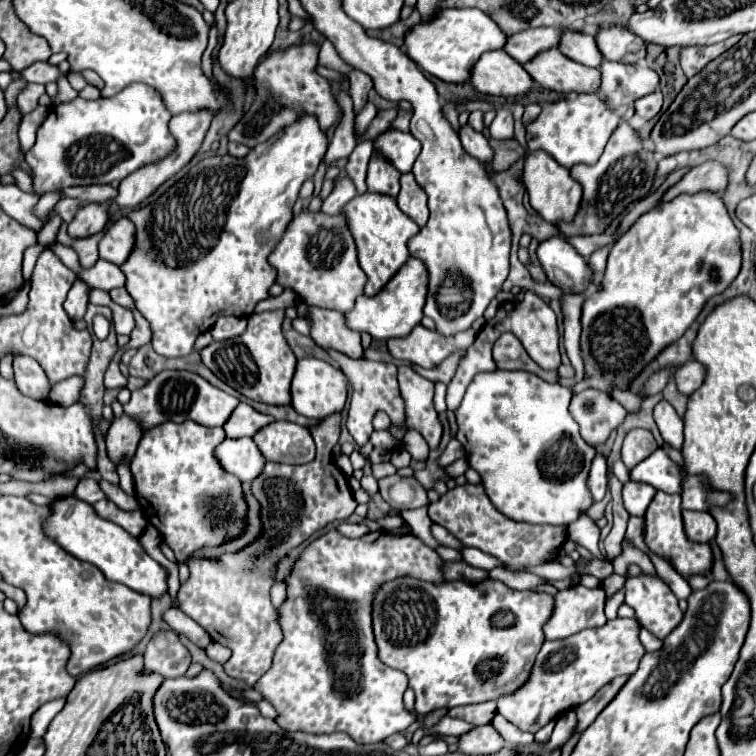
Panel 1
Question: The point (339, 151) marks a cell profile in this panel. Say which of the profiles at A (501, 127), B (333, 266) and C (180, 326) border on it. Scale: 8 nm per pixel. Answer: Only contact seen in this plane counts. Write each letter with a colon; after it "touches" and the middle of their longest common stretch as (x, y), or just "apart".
A: apart
B: apart
C: touches (326, 149)

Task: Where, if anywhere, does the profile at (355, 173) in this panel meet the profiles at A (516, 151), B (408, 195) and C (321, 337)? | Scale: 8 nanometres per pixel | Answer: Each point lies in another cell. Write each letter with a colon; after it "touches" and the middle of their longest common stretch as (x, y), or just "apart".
A: apart
B: apart
C: apart

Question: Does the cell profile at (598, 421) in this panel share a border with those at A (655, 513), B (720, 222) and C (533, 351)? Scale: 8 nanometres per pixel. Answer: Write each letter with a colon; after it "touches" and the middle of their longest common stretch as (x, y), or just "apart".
A: apart
B: touches (596, 389)
C: apart

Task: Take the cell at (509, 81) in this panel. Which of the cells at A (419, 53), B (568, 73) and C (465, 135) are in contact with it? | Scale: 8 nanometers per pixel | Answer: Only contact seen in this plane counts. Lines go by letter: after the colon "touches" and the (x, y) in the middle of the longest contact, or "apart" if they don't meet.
A: touches (479, 58)
B: touches (529, 75)
C: apart

